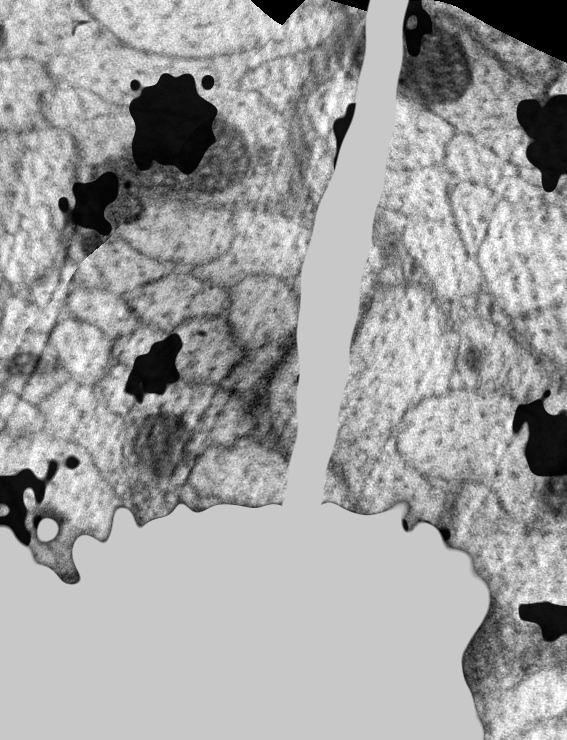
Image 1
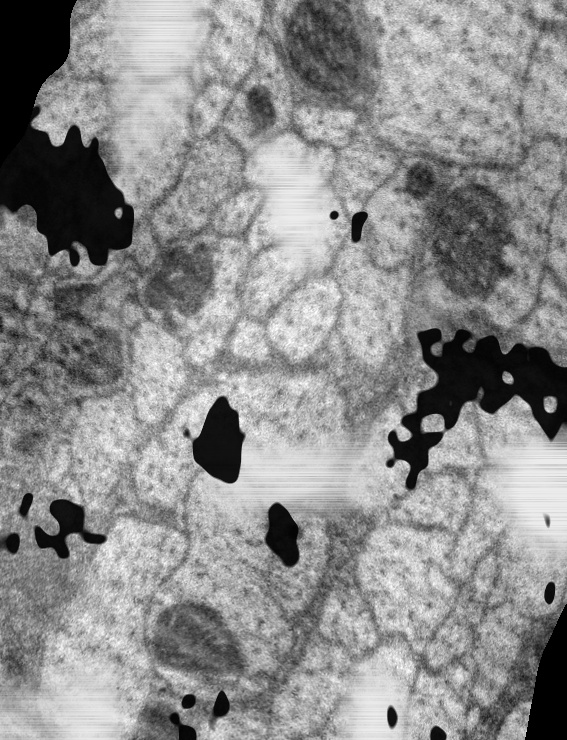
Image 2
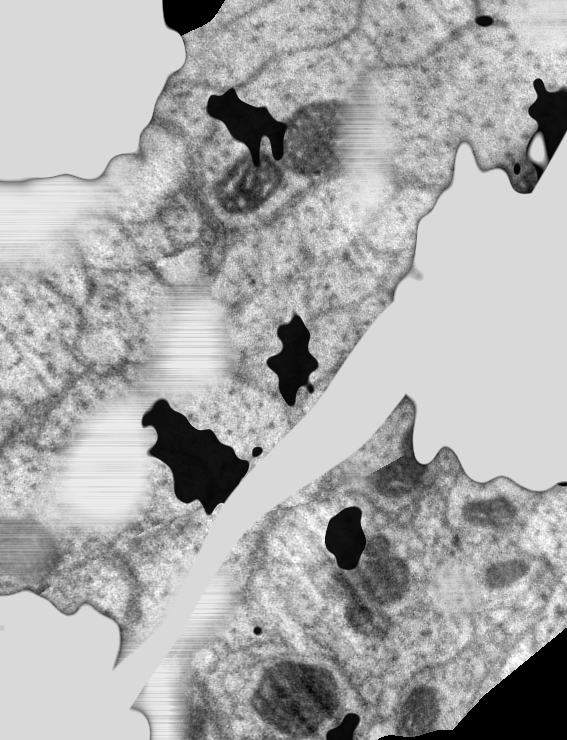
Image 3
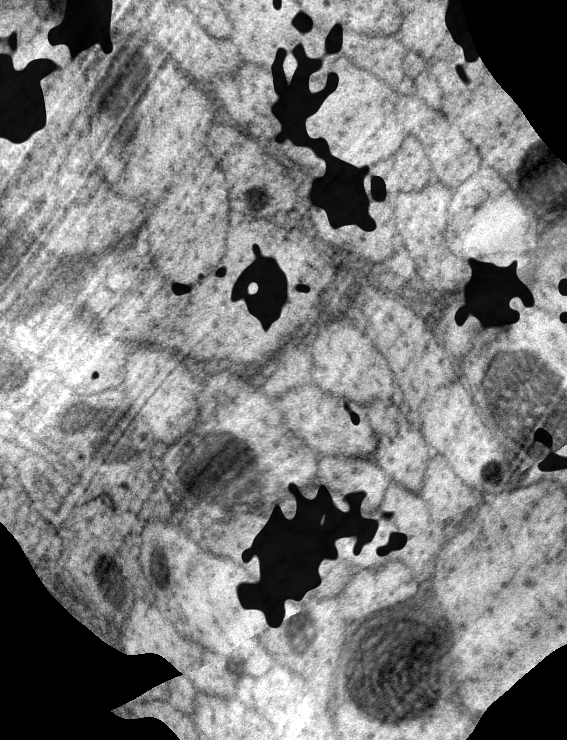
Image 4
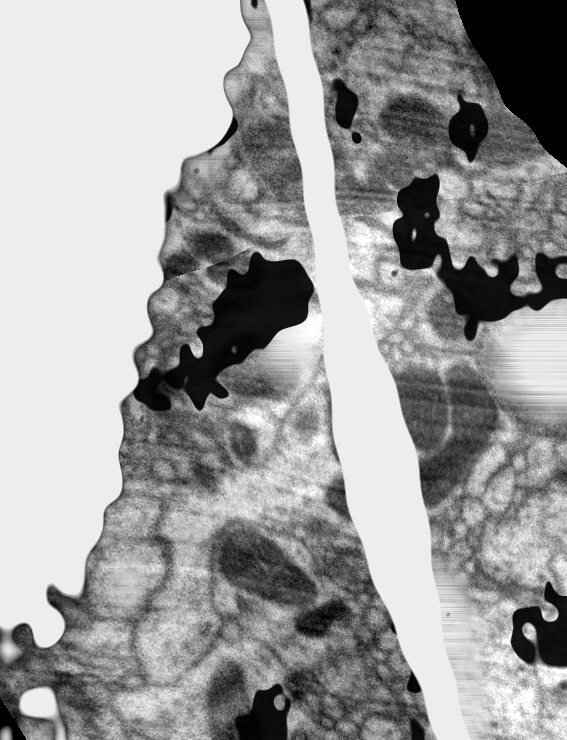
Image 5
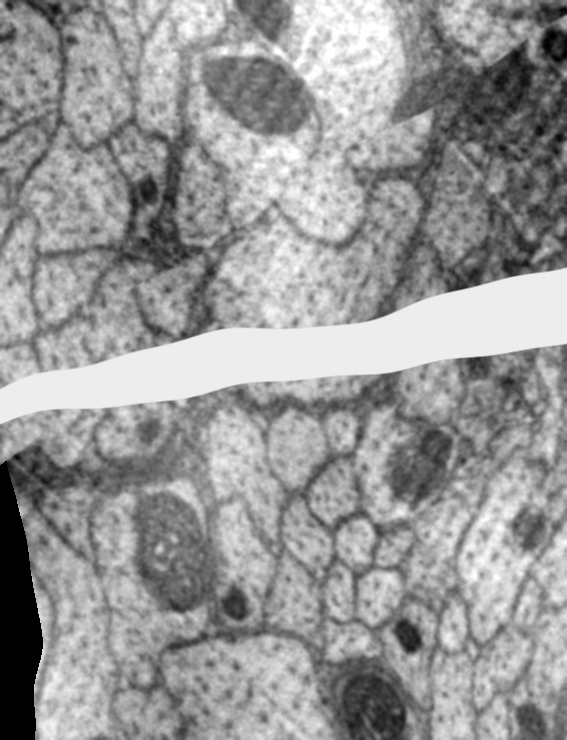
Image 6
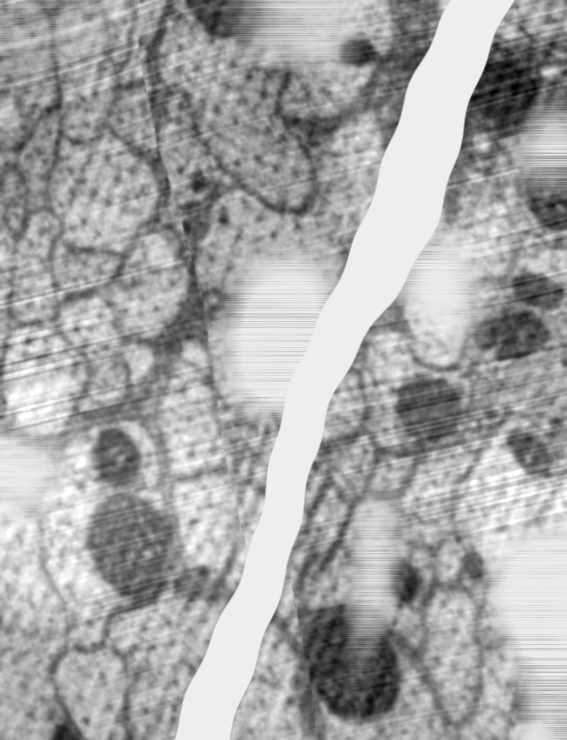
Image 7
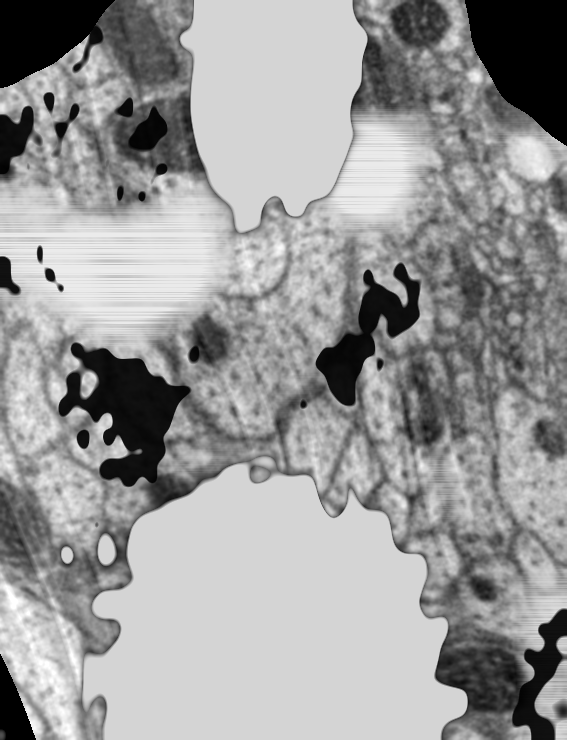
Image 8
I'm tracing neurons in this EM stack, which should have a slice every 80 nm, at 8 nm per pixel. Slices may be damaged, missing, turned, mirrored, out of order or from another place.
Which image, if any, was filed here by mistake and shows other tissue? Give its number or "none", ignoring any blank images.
5

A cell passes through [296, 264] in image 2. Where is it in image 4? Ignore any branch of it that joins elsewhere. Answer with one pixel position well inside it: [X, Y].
[332, 424]

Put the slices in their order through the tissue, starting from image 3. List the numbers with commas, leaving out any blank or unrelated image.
3, 7, 4, 1, 2, 6, 8

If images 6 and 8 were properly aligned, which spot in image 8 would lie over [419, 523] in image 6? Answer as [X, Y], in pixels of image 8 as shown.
[441, 462]

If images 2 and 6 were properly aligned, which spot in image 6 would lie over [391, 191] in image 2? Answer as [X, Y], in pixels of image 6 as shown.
[259, 575]

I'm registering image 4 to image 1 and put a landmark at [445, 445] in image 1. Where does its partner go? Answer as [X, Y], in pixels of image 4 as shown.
[188, 242]

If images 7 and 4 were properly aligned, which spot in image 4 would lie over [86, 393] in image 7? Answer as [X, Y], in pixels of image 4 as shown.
[457, 255]

